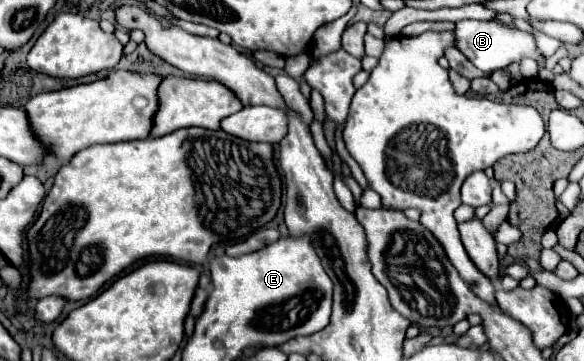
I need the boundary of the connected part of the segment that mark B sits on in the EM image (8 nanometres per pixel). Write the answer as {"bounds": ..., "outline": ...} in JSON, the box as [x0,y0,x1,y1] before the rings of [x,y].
{"bounds":[455,21,545,73],"outline":[[[459,21],[455,29],[455,47],[483,73],[493,73],[497,69],[505,69],[513,61],[521,61],[523,57],[531,57],[535,61],[545,61],[545,57],[539,53],[533,35],[511,29],[505,25],[499,25],[495,21]]]}

